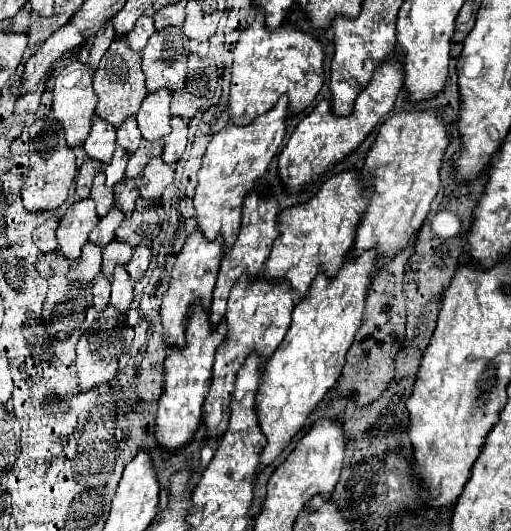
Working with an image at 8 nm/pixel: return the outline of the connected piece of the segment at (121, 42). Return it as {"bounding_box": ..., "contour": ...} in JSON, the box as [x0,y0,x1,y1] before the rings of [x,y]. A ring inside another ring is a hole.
{"bounding_box":[93,37,147,127],"contour":[[[115,37],[113,45],[101,59],[95,75],[93,75],[93,89],[97,95],[97,117],[111,123],[113,127],[119,127],[125,119],[135,117],[137,109],[141,107],[147,89],[145,89],[145,75],[141,73],[141,55],[131,51],[125,37]]]}

